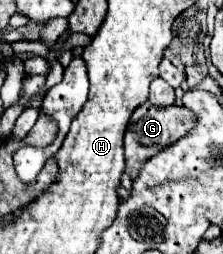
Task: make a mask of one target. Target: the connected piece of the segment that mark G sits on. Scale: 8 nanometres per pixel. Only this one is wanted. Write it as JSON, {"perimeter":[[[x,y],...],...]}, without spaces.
{"perimeter":[[[150,101],[142,103],[130,117],[128,133],[126,133],[126,173],[130,179],[136,179],[140,169],[146,161],[150,161],[158,151],[166,149],[168,145],[176,143],[180,137],[186,137],[190,129],[196,127],[196,117],[190,109],[170,105],[170,107],[156,107]]]}

